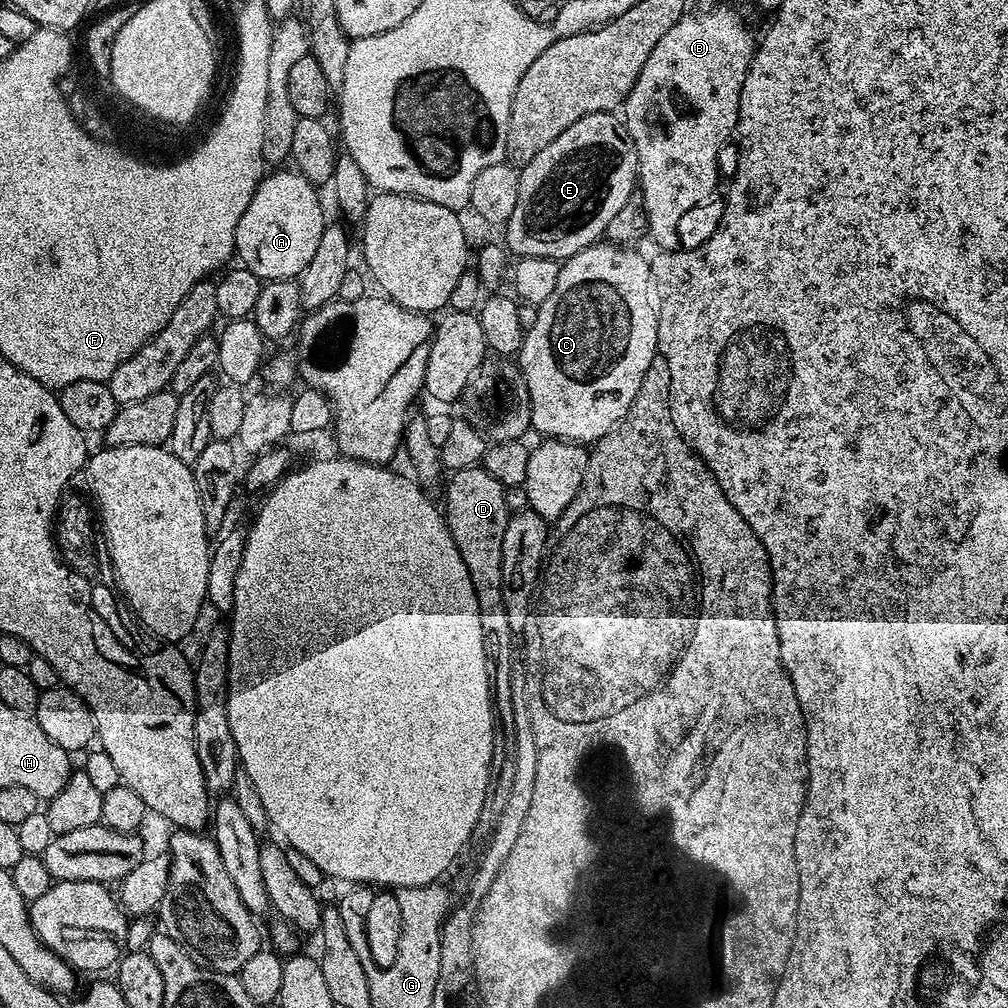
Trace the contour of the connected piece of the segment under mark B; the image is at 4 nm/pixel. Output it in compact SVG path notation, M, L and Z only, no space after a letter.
M712 4L709 8L700 8L696 13L694 12L684 15L678 23L670 26L670 30L666 30L666 34L662 34L658 46L654 46L654 50L650 50L650 58L646 60L646 66L642 68L642 74L638 76L638 82L634 84L622 105L622 119L624 125L628 127L628 133L634 142L636 153L638 154L638 162L640 163L638 169L638 192L644 203L645 214L648 216L648 231L651 239L656 239L661 244L661 249L664 250L672 250L679 245L678 224L682 216L688 210L694 209L699 204L711 201L717 195L715 194L716 183L722 180L722 173L719 168L719 152L729 143L730 138L728 138L728 135L731 132L733 135L737 131L740 118L740 91L746 82L748 67L752 64L752 58L756 55L758 47L757 37L752 37L752 32L748 29L748 24L744 21L743 14L734 5Z

